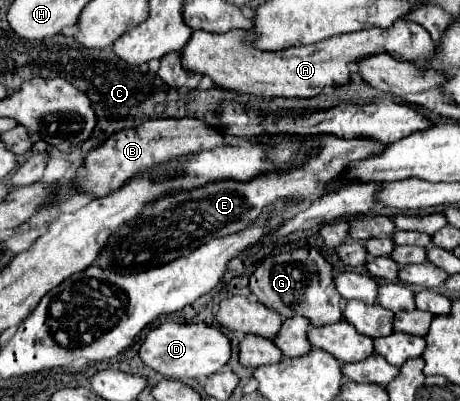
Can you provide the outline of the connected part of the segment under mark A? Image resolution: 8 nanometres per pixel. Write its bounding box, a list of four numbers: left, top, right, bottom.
[183,19,435,97]

